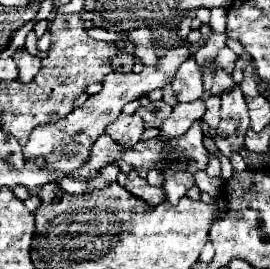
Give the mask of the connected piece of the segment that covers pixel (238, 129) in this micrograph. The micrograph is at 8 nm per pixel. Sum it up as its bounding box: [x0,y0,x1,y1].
[214,86,250,156]

